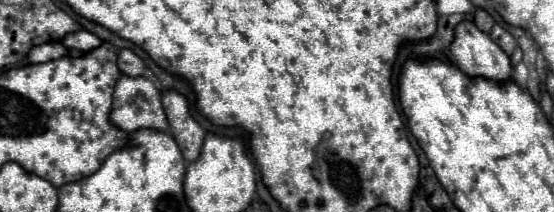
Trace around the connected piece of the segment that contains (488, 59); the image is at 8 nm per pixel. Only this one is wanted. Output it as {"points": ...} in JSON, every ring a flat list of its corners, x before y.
{"points":[[462,21,456,27,452,43,454,63,468,77,482,77,498,83,512,79,510,57,472,21]]}

